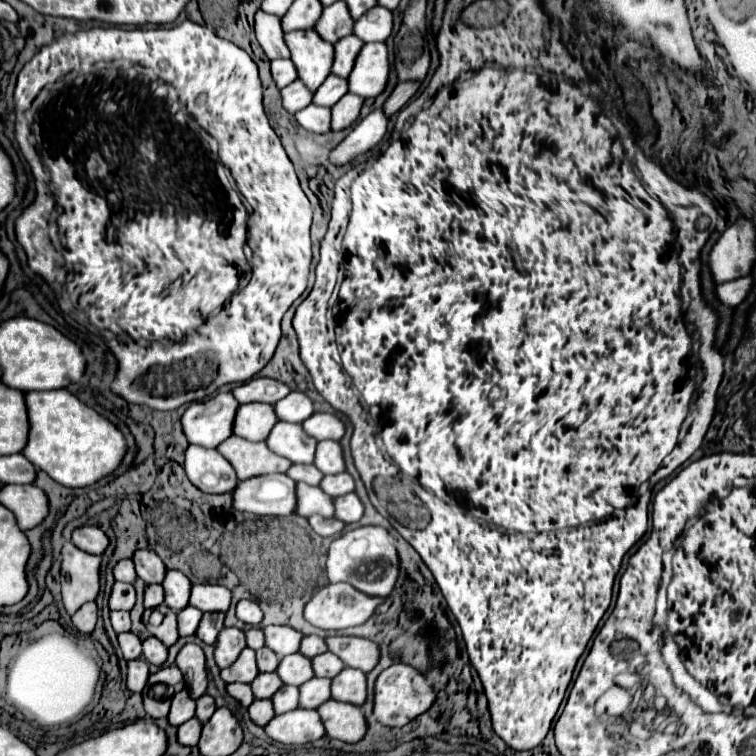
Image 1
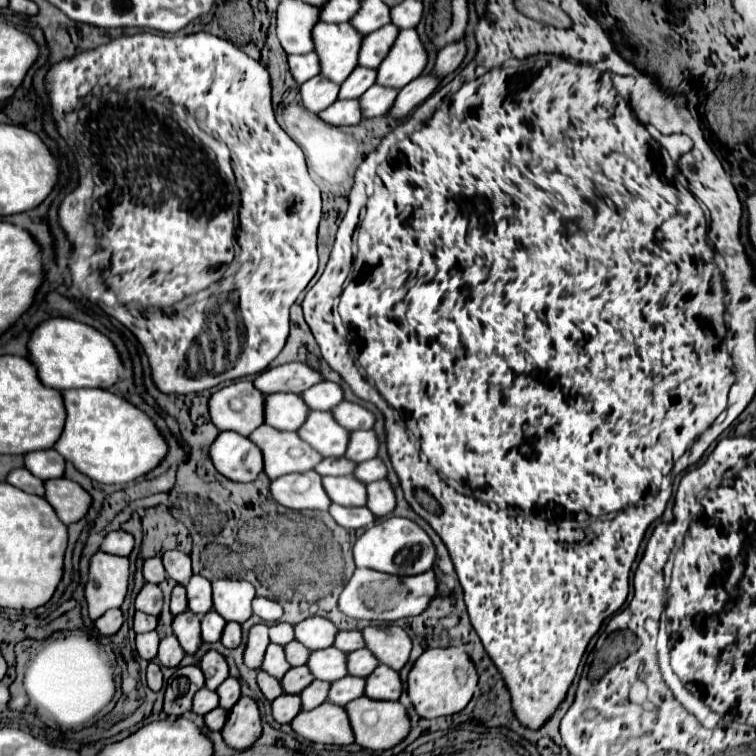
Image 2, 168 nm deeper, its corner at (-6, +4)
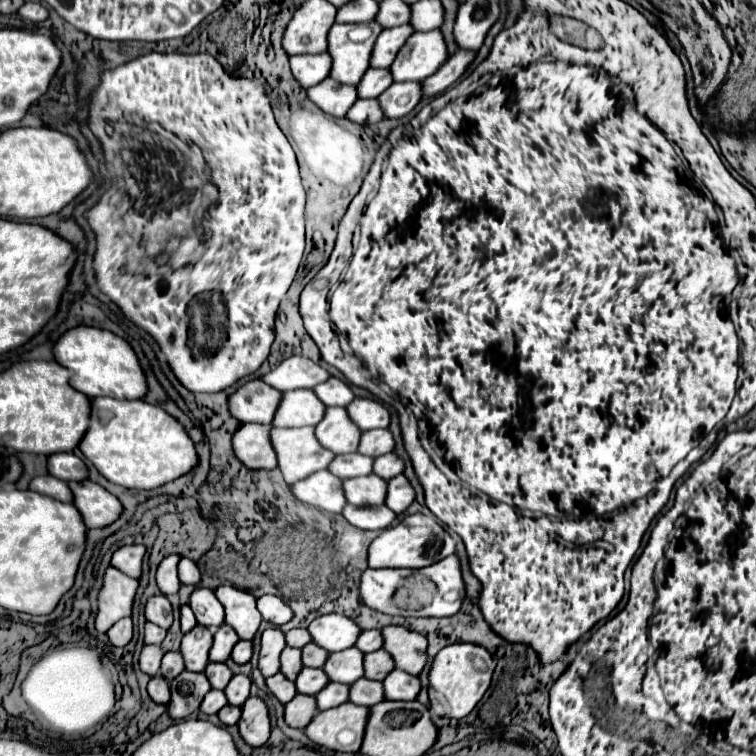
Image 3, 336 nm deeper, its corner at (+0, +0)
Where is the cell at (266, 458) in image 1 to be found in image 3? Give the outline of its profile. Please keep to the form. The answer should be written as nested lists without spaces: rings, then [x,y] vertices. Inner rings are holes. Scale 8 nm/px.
[[[314,426],[306,428],[274,428],[274,450],[278,454],[278,468],[288,484],[304,480],[306,476],[326,470],[336,454],[322,448],[314,436]]]

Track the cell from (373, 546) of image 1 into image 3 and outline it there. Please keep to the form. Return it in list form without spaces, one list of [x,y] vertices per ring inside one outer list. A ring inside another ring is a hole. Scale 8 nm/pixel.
[[[412,514],[406,516],[400,524],[386,528],[376,540],[372,540],[368,550],[370,568],[424,568],[442,558],[454,554],[456,536],[446,530],[434,516]]]

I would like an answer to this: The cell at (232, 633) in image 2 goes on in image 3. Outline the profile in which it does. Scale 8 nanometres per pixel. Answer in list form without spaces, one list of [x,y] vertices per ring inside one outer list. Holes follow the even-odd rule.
[[[240,640],[236,646],[234,646],[234,652],[232,652],[232,660],[236,664],[248,664],[252,658],[252,644],[248,640]]]

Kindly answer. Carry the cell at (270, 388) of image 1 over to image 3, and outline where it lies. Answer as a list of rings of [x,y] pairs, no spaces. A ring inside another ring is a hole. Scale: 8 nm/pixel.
[[[292,356],[284,360],[278,368],[266,374],[262,380],[280,392],[290,392],[298,388],[314,388],[330,378],[328,370],[304,356]]]

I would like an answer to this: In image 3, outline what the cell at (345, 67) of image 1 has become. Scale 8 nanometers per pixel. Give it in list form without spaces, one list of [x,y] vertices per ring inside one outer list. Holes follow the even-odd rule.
[[[410,24],[406,26],[396,26],[396,28],[386,28],[374,46],[372,52],[372,60],[370,64],[374,68],[390,68],[390,64],[394,62],[394,56],[398,54],[398,50],[402,48],[402,44],[414,34],[414,28]]]

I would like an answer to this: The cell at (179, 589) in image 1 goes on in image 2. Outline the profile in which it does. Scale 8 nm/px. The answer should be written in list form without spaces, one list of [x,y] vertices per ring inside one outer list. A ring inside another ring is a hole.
[[[194,574],[192,580],[186,584],[186,596],[188,596],[188,610],[196,614],[206,614],[212,608],[210,580]]]

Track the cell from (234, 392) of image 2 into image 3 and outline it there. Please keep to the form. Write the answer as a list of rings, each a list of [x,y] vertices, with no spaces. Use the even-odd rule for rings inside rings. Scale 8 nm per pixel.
[[[260,378],[246,382],[230,396],[230,410],[242,422],[258,422],[270,424],[274,420],[274,412],[282,400],[282,392],[270,388],[270,384],[262,382]]]

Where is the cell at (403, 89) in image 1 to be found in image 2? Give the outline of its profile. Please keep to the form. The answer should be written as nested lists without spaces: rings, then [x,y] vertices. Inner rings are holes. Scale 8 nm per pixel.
[[[462,40],[456,42],[456,44],[450,44],[450,46],[446,46],[446,48],[442,48],[442,50],[436,54],[434,68],[432,68],[430,74],[436,76],[436,78],[442,78],[442,76],[454,72],[454,70],[460,66],[464,54],[466,54],[466,46],[464,46]]]

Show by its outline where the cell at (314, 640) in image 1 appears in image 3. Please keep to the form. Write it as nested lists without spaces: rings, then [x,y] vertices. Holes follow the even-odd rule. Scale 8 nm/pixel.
[[[366,630],[364,634],[360,634],[362,638],[358,638],[356,648],[360,648],[362,652],[376,652],[378,648],[382,648],[384,640],[382,640],[382,632],[380,630]]]

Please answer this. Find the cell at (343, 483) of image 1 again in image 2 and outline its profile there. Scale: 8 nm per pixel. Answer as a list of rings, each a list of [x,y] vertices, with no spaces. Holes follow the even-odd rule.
[[[378,458],[360,462],[354,468],[354,478],[360,480],[362,484],[370,484],[374,480],[384,480],[384,476],[386,476],[386,466]]]

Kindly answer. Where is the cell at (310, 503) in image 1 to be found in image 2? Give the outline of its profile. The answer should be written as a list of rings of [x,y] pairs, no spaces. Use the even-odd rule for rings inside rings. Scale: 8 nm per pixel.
[[[324,476],[324,490],[334,504],[340,506],[364,506],[366,504],[366,486],[352,476]]]

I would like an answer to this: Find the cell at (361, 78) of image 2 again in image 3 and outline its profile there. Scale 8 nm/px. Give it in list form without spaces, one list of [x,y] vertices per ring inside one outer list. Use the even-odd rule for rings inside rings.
[[[370,68],[358,84],[358,96],[360,98],[378,98],[386,88],[390,88],[392,82],[394,80],[390,76],[390,70]]]

